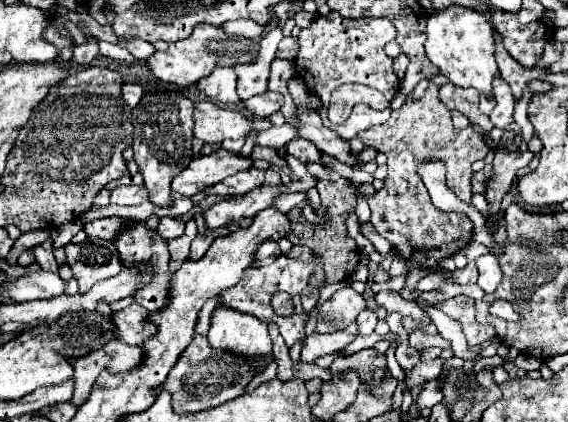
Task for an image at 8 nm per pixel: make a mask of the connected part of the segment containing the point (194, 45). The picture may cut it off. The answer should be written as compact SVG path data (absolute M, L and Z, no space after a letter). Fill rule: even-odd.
M201 23L199 27L195 27L195 31L187 39L183 39L179 43L171 43L167 51L155 51L147 59L147 65L157 83L173 83L179 87L189 87L189 85L197 83L201 77L209 75L215 67L251 63L251 59L255 59L257 51L259 51L259 45L255 39L229 37L227 33L223 33L221 27Z

